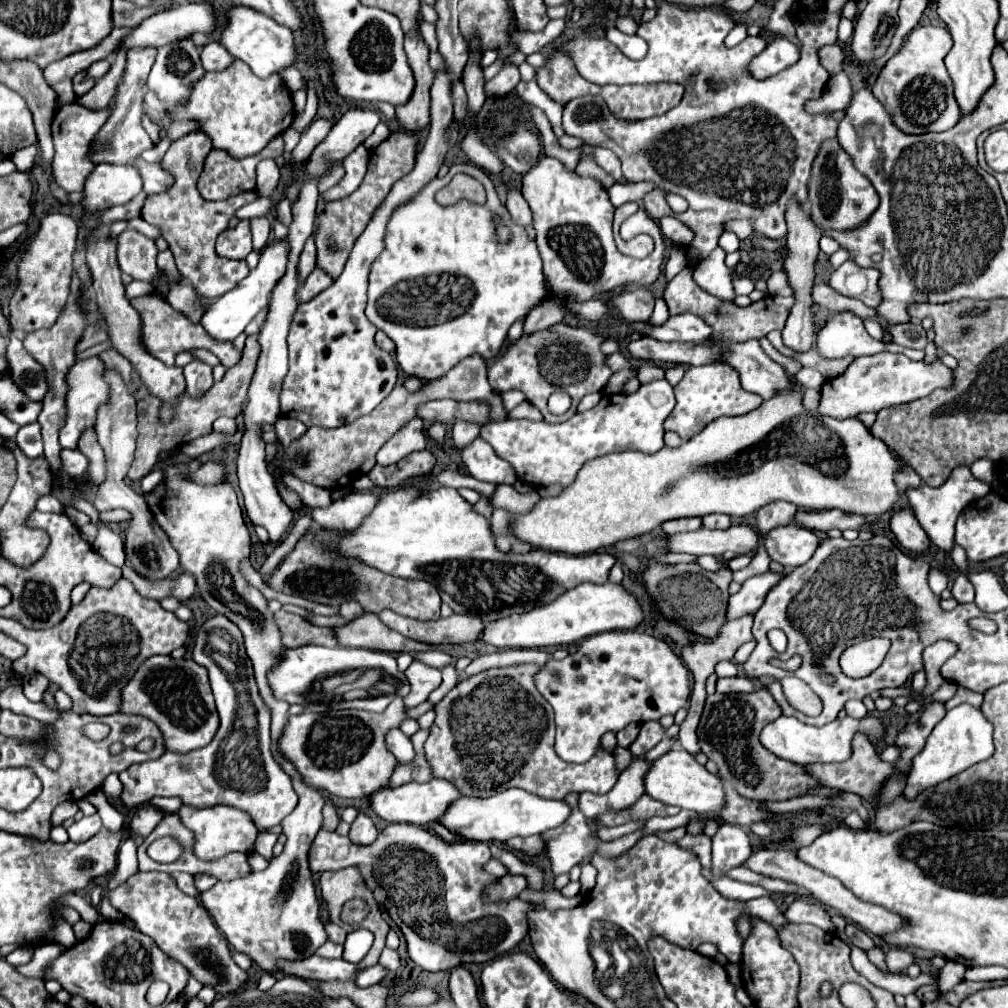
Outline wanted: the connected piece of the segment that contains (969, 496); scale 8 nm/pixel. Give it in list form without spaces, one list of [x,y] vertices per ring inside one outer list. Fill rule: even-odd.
[[[957,466],[955,472],[951,472],[951,476],[947,478],[945,484],[931,488],[931,486],[919,486],[919,488],[907,488],[905,494],[909,498],[909,504],[915,510],[915,516],[919,518],[923,530],[929,534],[931,542],[937,544],[939,548],[943,548],[945,552],[951,552],[953,548],[953,540],[955,540],[955,520],[959,516],[959,512],[969,506],[971,502],[975,502],[977,498],[983,498],[991,492],[991,486],[987,486],[985,482],[973,478],[971,470],[965,466]]]

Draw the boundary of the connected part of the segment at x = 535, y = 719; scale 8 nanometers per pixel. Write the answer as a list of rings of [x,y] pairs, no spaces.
[[[519,664],[519,666],[507,666],[507,668],[493,668],[493,670],[485,670],[481,674],[475,674],[475,676],[469,676],[467,680],[461,680],[437,706],[435,706],[435,712],[437,712],[437,718],[435,718],[435,724],[431,726],[431,734],[425,742],[425,754],[427,754],[427,760],[433,768],[433,774],[435,778],[445,778],[449,782],[453,782],[463,796],[477,796],[477,798],[487,798],[487,796],[493,796],[497,792],[503,792],[507,788],[523,788],[527,792],[533,792],[541,798],[563,798],[567,796],[569,792],[583,792],[583,790],[589,790],[589,792],[595,792],[595,794],[607,794],[617,778],[619,778],[619,770],[615,766],[615,756],[613,752],[607,752],[603,746],[597,748],[595,756],[585,762],[585,764],[569,764],[565,760],[561,760],[553,748],[553,708],[551,704],[541,696],[541,692],[535,688],[535,682],[533,682],[533,676],[539,672],[539,666],[537,664]]]

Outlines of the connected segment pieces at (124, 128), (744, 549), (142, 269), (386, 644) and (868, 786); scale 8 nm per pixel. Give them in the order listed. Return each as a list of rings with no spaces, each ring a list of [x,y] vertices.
[[[137,48],[133,52],[127,52],[127,70],[125,70],[123,82],[113,98],[113,104],[115,104],[113,114],[95,138],[93,162],[97,162],[97,164],[129,164],[143,150],[153,148],[151,138],[147,136],[145,128],[141,126],[141,118],[143,118],[147,76],[149,76],[149,70],[155,62],[155,56],[157,56],[157,48]]]
[[[735,524],[727,530],[707,530],[701,528],[697,532],[683,532],[675,536],[667,536],[667,546],[671,552],[687,552],[687,554],[711,554],[715,558],[725,552],[733,552],[737,556],[754,555],[758,547],[757,530]]]
[[[127,228],[117,236],[117,260],[121,272],[131,274],[135,280],[153,282],[157,278],[158,252],[155,242],[137,230]]]
[[[363,614],[357,620],[349,622],[347,626],[333,628],[339,646],[359,646],[359,648],[371,648],[371,650],[383,650],[383,652],[425,652],[435,650],[435,646],[409,640],[391,628],[387,628],[377,614]]]
[[[857,734],[853,738],[853,756],[849,760],[835,762],[835,764],[809,764],[807,772],[817,776],[821,780],[821,784],[827,784],[829,788],[839,788],[839,790],[859,794],[865,802],[869,802],[875,796],[875,792],[883,786],[883,782],[895,772],[895,766],[881,762],[879,754],[875,752],[875,746],[867,740],[867,736]]]

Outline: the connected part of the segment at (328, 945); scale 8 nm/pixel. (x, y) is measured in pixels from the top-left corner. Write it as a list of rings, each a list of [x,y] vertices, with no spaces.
[[[329,939],[323,944],[323,946],[319,947],[315,954],[321,957],[326,958],[341,958],[343,953],[343,945],[335,944]]]

